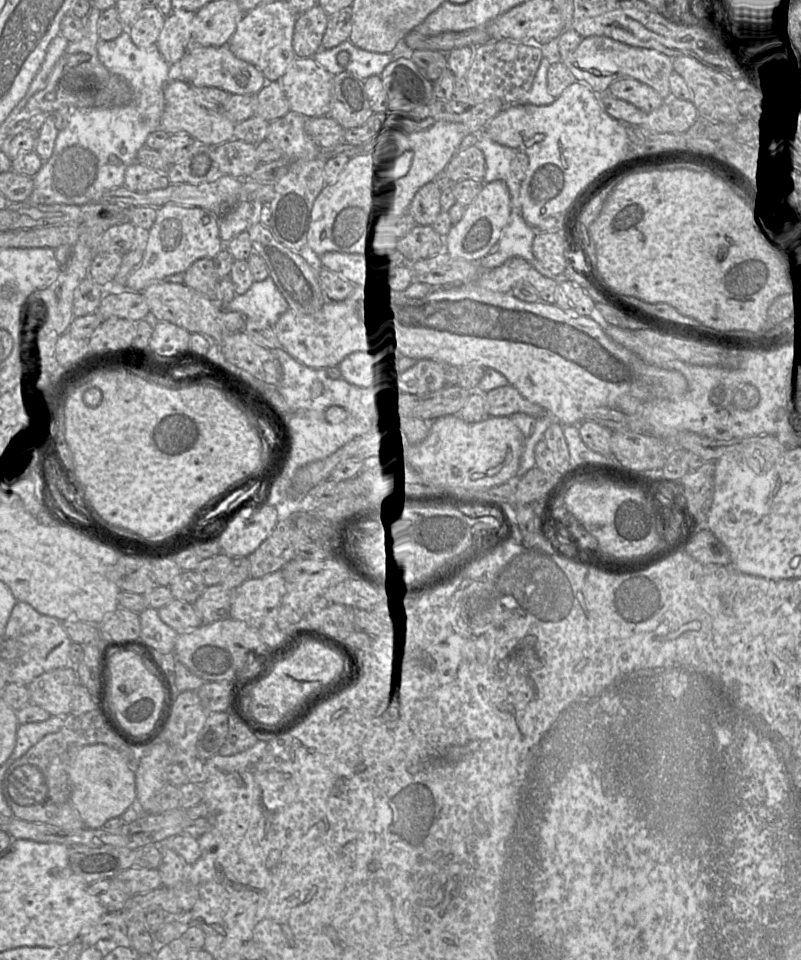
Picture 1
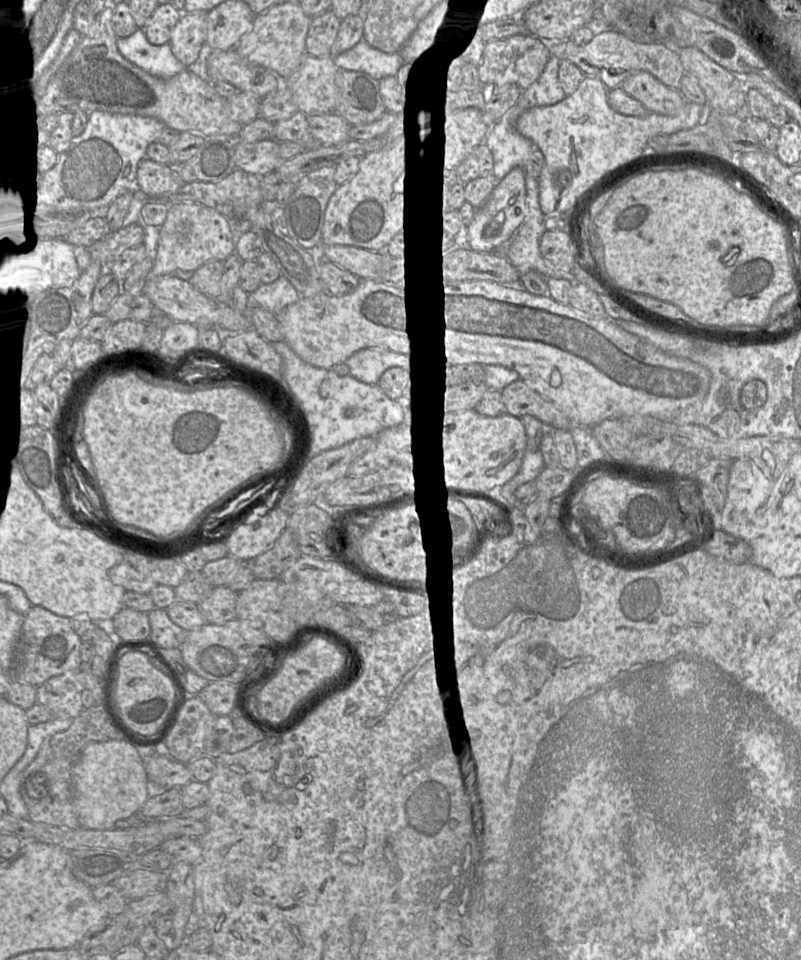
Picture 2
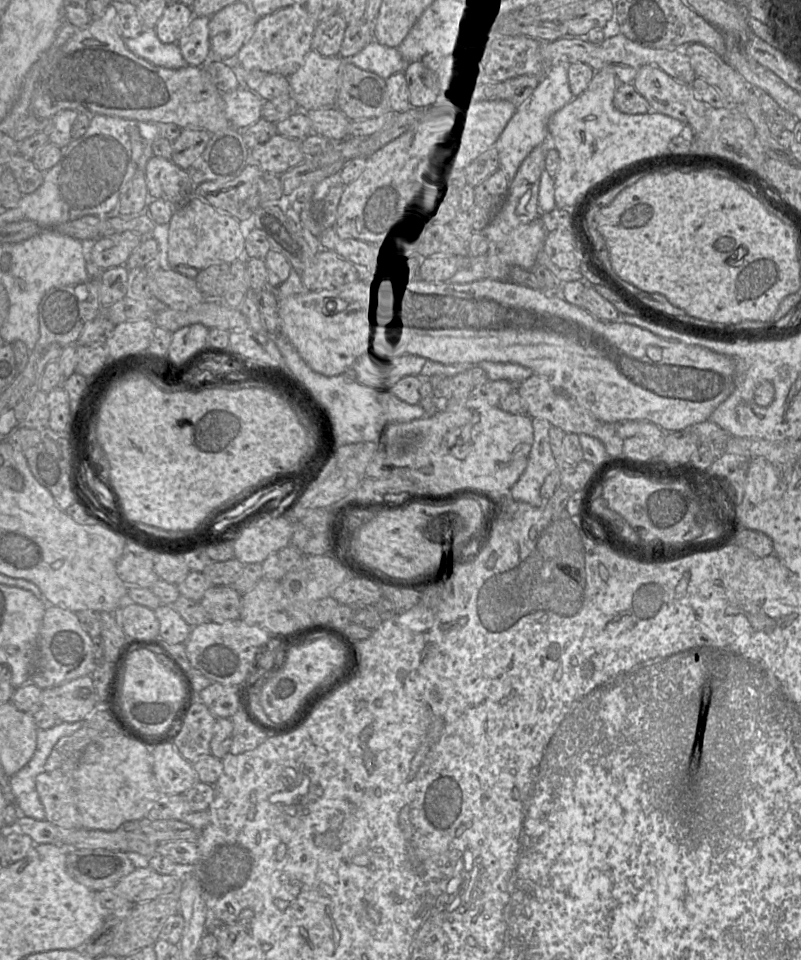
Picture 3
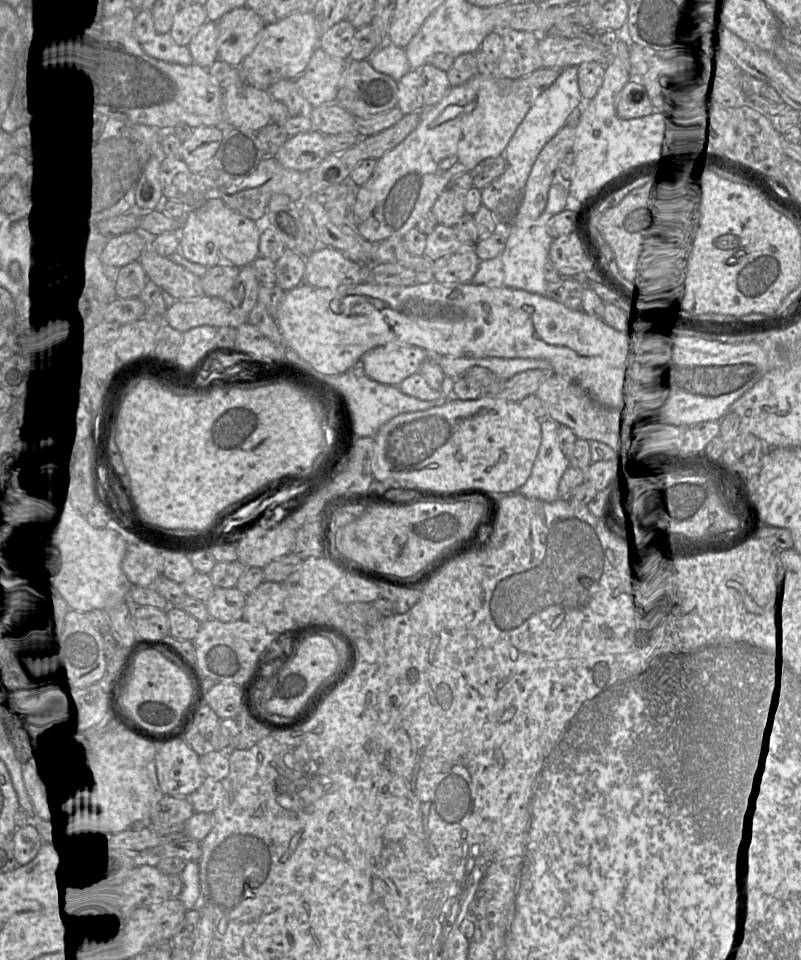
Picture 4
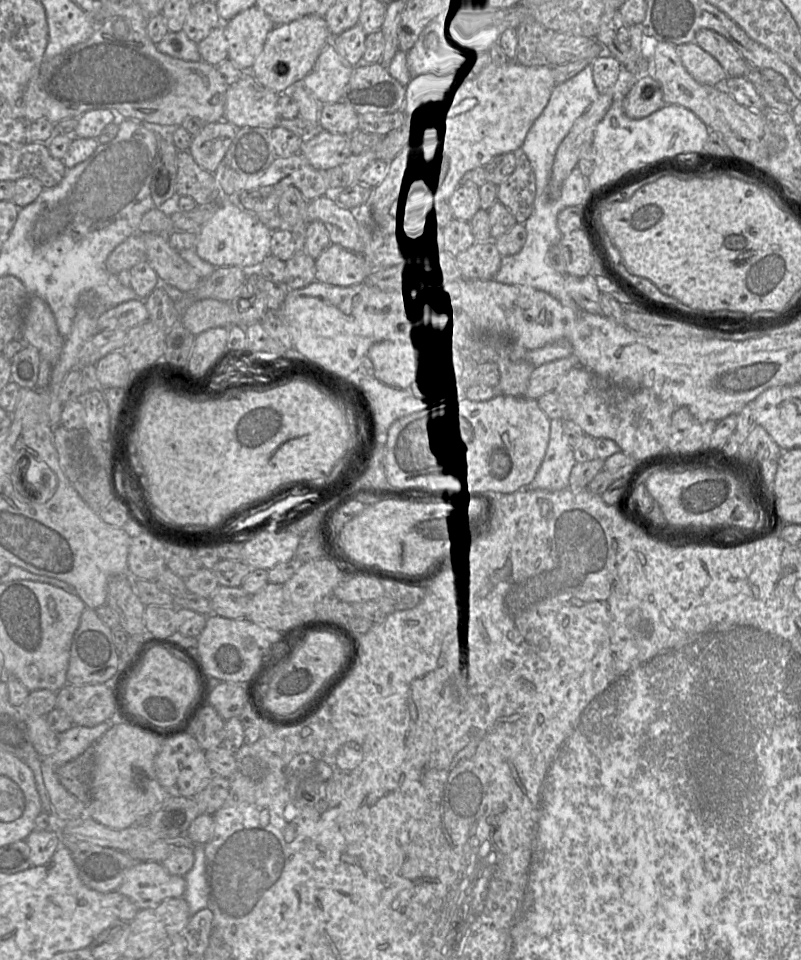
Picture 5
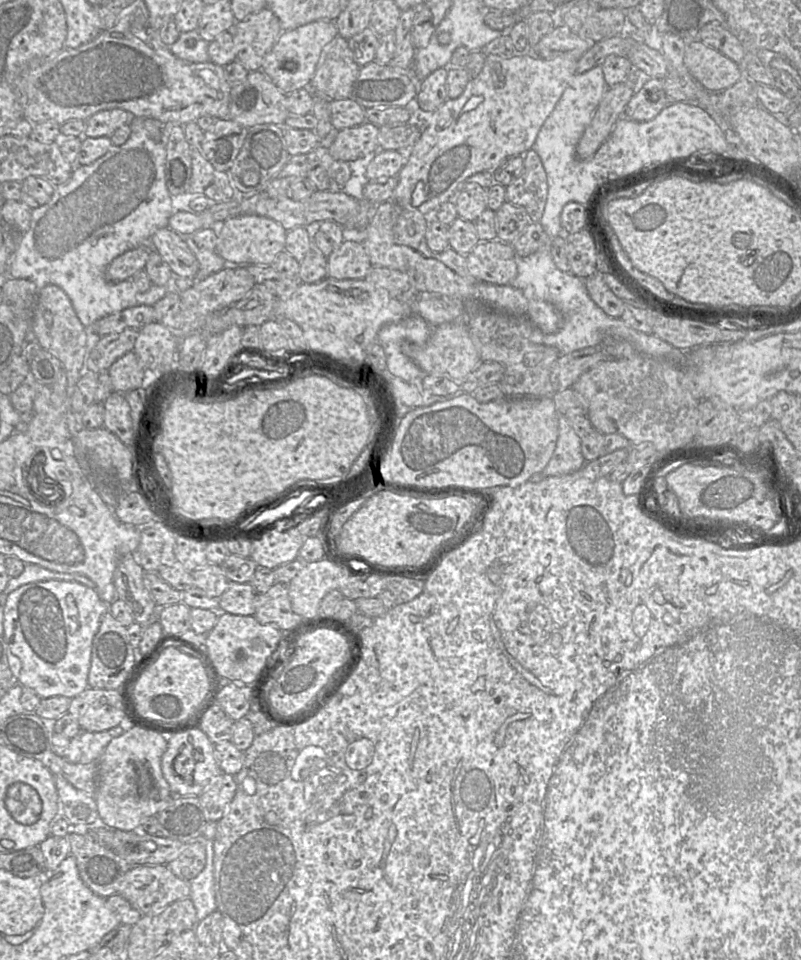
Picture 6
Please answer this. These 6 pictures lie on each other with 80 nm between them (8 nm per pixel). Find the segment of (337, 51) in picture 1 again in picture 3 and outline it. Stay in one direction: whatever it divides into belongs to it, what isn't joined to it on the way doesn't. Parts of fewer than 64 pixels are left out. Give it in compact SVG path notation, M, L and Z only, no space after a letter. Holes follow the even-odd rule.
M375 40L354 56L342 59L383 79L402 72L407 64L397 48L382 45Z

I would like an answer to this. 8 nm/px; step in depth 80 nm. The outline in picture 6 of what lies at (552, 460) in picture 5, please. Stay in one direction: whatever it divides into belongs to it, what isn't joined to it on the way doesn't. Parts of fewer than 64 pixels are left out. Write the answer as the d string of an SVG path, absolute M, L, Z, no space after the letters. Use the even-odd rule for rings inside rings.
M559 417L558 438L551 459L542 472L529 481L538 482L547 477L571 474L581 470L585 463L581 452L581 437L575 433L566 418Z

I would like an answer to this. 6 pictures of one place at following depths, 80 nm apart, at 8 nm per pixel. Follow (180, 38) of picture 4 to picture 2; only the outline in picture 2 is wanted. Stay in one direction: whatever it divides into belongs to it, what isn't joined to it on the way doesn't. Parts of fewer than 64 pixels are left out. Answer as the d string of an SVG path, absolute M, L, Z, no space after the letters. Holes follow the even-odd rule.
M171 3L159 4L143 28L148 41L153 45L169 43L173 28L182 14Z

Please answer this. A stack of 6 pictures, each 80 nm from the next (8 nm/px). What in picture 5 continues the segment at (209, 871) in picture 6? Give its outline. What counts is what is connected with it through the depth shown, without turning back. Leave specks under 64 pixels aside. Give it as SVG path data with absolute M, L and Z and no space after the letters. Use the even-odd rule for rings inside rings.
M195 844L194 864L184 876L186 890L183 898L187 901L192 915L207 907L208 883L205 872L204 844Z

